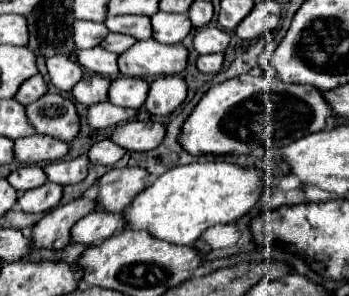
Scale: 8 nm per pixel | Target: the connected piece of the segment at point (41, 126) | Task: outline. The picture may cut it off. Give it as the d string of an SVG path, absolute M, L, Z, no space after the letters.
M46 93L46 97L26 107L26 115L30 117L30 123L36 127L36 133L42 133L42 135L50 135L70 143L80 133L80 115L78 115L76 103L68 97L62 97L60 93Z

